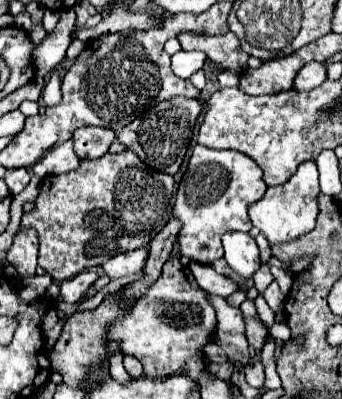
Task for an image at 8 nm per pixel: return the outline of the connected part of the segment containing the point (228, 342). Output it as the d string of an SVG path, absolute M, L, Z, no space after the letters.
M207 295L209 303L217 311L217 339L215 343L225 351L229 361L247 365L249 363L249 349L247 349L247 337L245 337L245 321L241 315L241 309L229 307L223 297L219 295Z

